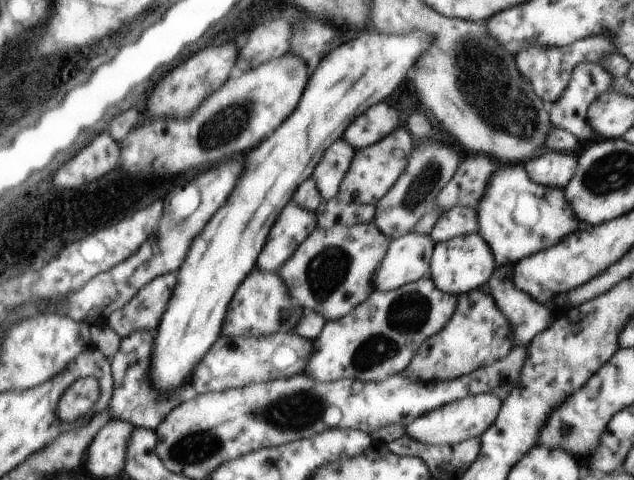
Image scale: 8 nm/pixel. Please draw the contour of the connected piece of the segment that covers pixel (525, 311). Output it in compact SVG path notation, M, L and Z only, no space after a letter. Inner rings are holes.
M511 265L495 268L485 285L497 309L504 314L513 329L511 349L526 346L556 315L548 307L533 303L525 292L519 291L512 284Z

